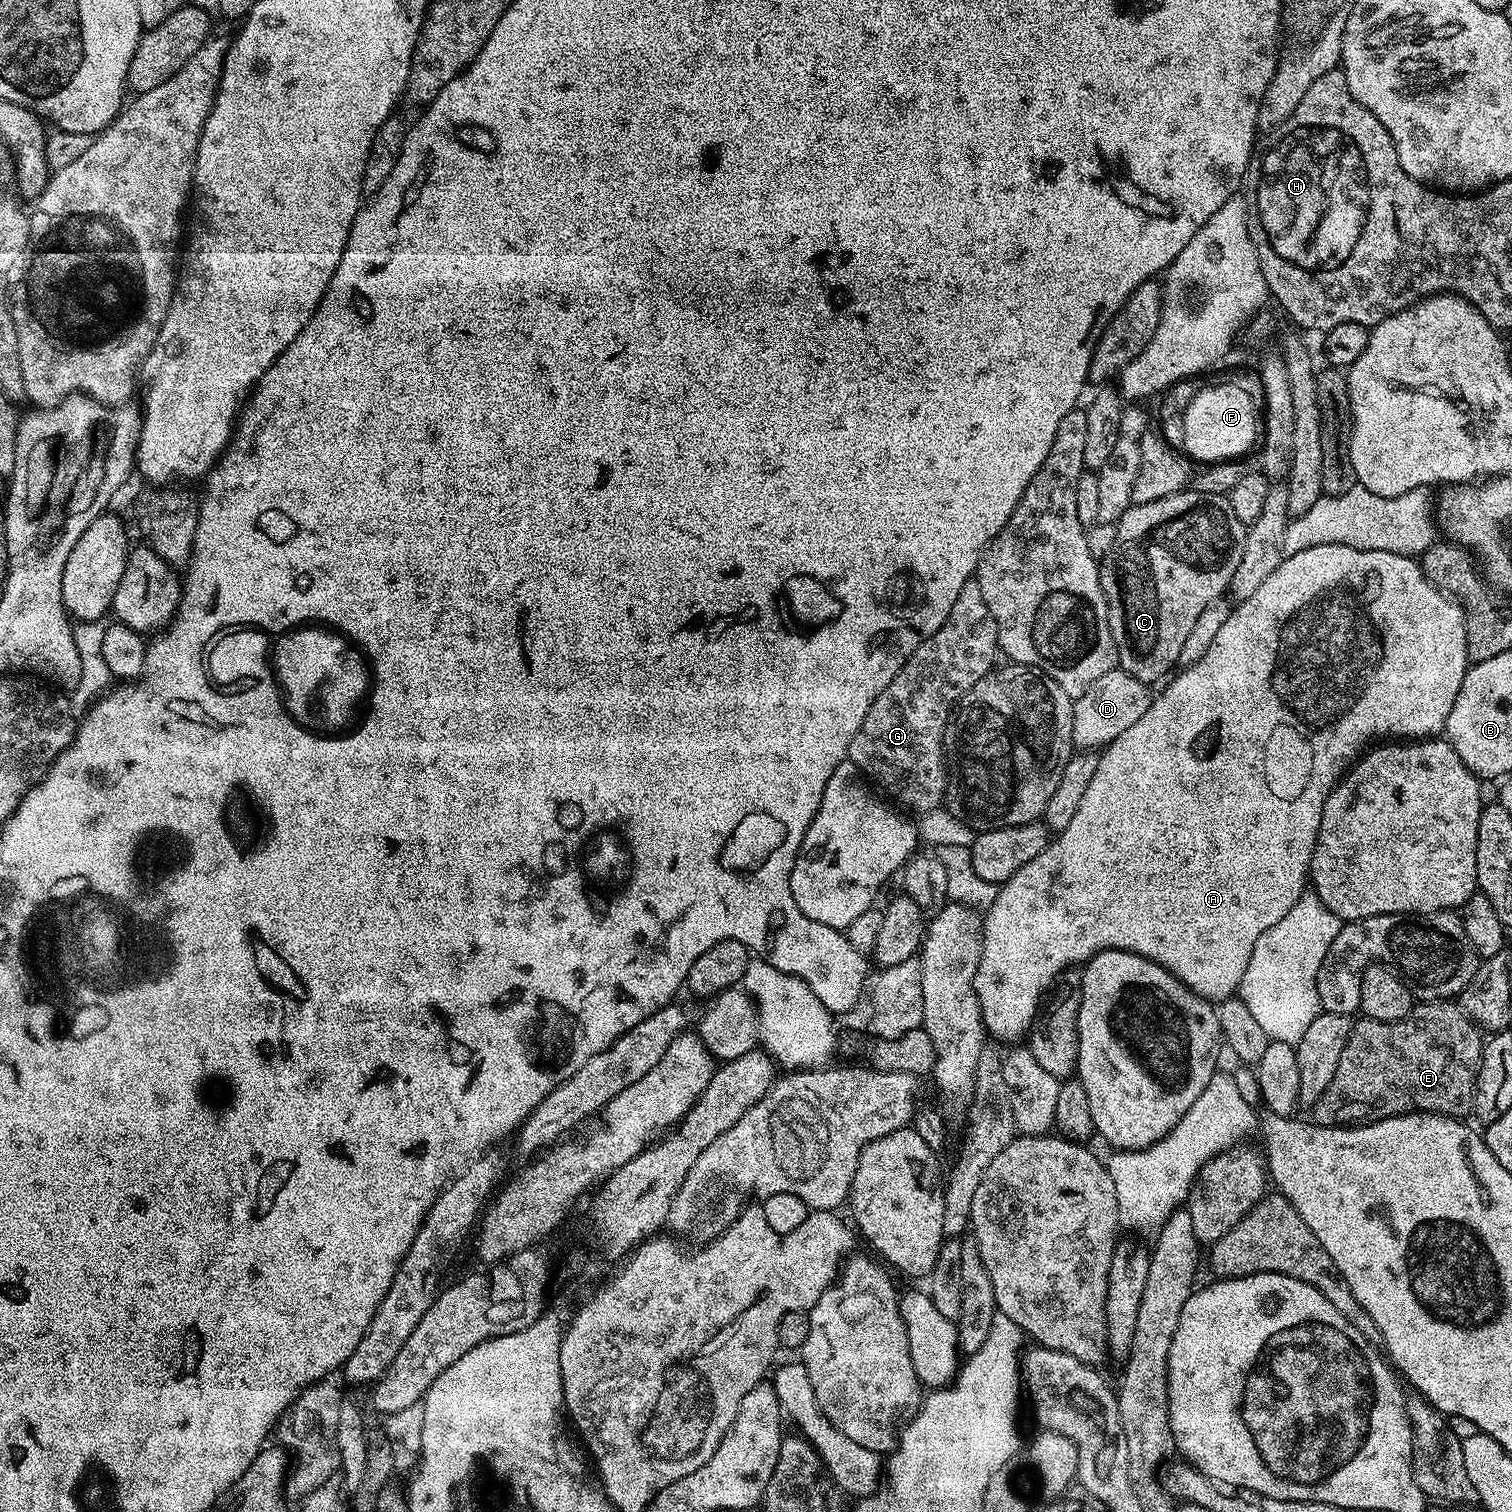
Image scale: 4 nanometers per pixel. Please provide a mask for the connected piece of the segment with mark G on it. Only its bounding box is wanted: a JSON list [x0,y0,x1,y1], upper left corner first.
[847,578,998,814]

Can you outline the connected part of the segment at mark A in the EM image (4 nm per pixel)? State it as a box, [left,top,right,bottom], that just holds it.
[974,544,1470,1042]

